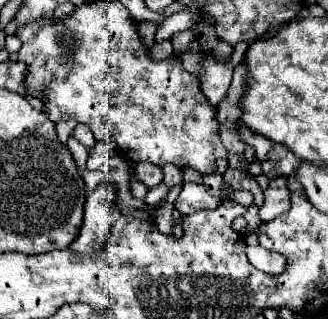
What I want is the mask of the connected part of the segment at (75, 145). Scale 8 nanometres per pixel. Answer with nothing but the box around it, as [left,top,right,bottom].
[67,137,89,171]

